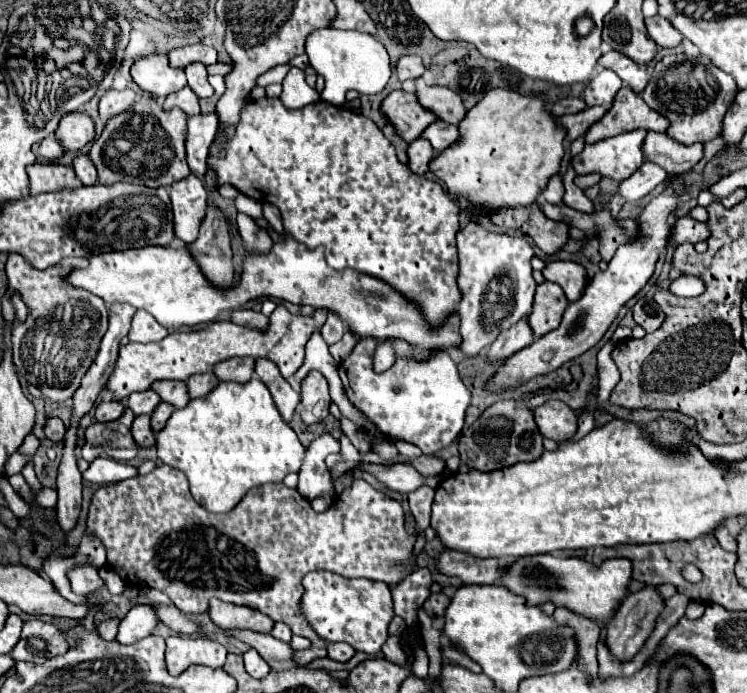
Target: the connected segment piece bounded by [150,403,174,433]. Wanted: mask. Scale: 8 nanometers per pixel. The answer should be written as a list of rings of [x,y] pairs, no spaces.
[[[160,403],[160,407],[156,407],[156,411],[152,413],[152,421],[150,421],[152,433],[158,433],[166,425],[168,417],[172,415],[172,411],[174,411],[174,407],[168,405],[168,403]]]

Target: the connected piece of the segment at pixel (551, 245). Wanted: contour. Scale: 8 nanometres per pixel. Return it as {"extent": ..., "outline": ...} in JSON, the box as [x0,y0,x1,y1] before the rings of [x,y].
{"extent":[492,205,568,255],"outline":[[[538,205],[500,209],[492,215],[492,221],[502,229],[518,229],[528,235],[544,253],[552,255],[564,249],[568,239],[568,225],[548,219]]]}

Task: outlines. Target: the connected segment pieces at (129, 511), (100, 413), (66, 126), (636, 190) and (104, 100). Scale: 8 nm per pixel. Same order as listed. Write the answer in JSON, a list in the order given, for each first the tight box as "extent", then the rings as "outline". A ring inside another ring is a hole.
[{"extent":[86,465,416,665],"outline":[[[158,465],[148,475],[138,475],[120,483],[106,485],[94,493],[88,509],[86,531],[96,535],[104,547],[108,565],[128,587],[152,587],[166,593],[186,615],[204,615],[210,599],[222,599],[234,605],[246,605],[262,611],[274,621],[284,621],[296,635],[312,641],[312,647],[300,651],[298,659],[308,665],[316,657],[326,657],[326,643],[312,631],[300,613],[302,577],[310,571],[326,569],[342,577],[366,577],[388,585],[400,583],[414,571],[412,547],[416,537],[404,531],[404,511],[398,501],[376,491],[364,479],[354,479],[338,499],[322,513],[312,511],[310,501],[284,483],[270,483],[250,489],[230,513],[210,513],[200,507],[188,489],[184,473],[168,465]]]},{"extent":[94,401,124,423],"outline":[[[102,401],[94,409],[94,419],[100,421],[100,423],[114,421],[122,415],[122,411],[124,411],[124,405],[120,401]]]},{"extent":[54,111,96,153],"outline":[[[74,111],[60,119],[60,125],[54,135],[66,151],[76,153],[82,147],[86,147],[90,141],[94,141],[96,133],[94,133],[94,123],[86,113]]]},{"extent":[616,161,668,201],"outline":[[[646,161],[642,167],[638,167],[628,179],[620,181],[616,193],[624,201],[638,201],[644,195],[648,195],[656,185],[660,185],[668,175],[662,171],[662,167]]]},{"extent":[98,89,136,121],"outline":[[[110,89],[110,91],[106,91],[106,93],[100,97],[100,105],[98,105],[98,107],[100,107],[100,117],[102,117],[104,121],[108,121],[108,119],[112,119],[112,117],[124,113],[128,107],[132,107],[134,99],[136,99],[136,95],[134,95],[134,91],[130,91],[130,89],[124,89],[124,91],[114,91],[114,89]]]}]

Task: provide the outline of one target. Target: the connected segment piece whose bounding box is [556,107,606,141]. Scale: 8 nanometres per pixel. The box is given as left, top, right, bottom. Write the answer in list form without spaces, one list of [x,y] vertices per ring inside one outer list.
[[[586,107],[586,109],[580,111],[580,113],[558,117],[556,123],[566,129],[568,141],[574,141],[574,139],[580,137],[582,133],[586,133],[588,127],[590,127],[592,123],[596,123],[604,113],[606,113],[604,107]]]

